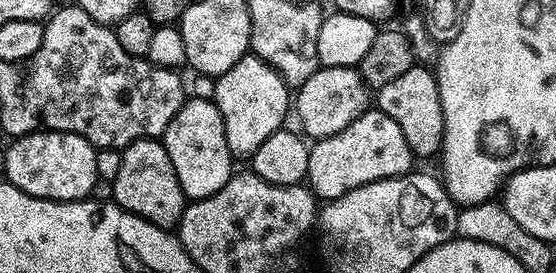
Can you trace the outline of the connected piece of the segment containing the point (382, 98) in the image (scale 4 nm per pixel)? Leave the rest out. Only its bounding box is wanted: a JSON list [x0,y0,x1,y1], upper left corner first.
[376,64,444,159]

